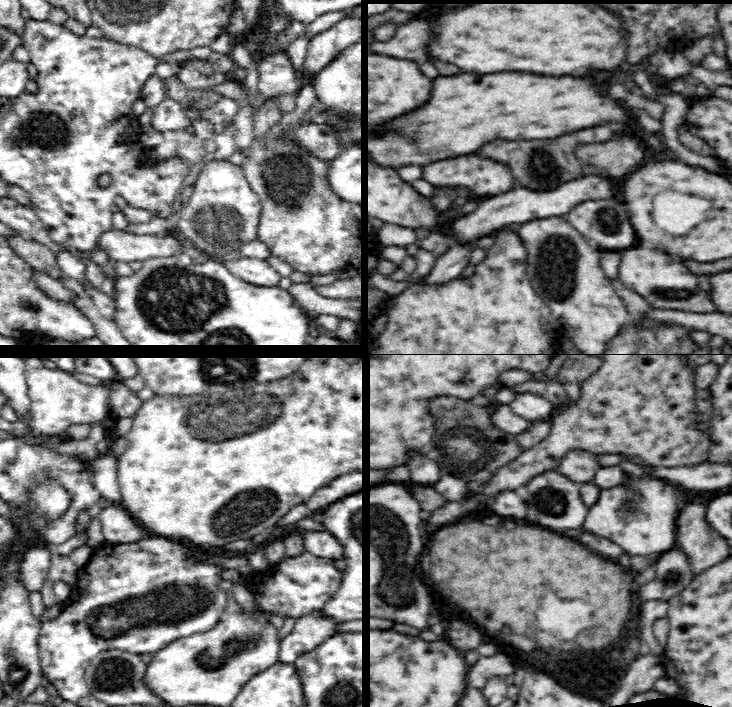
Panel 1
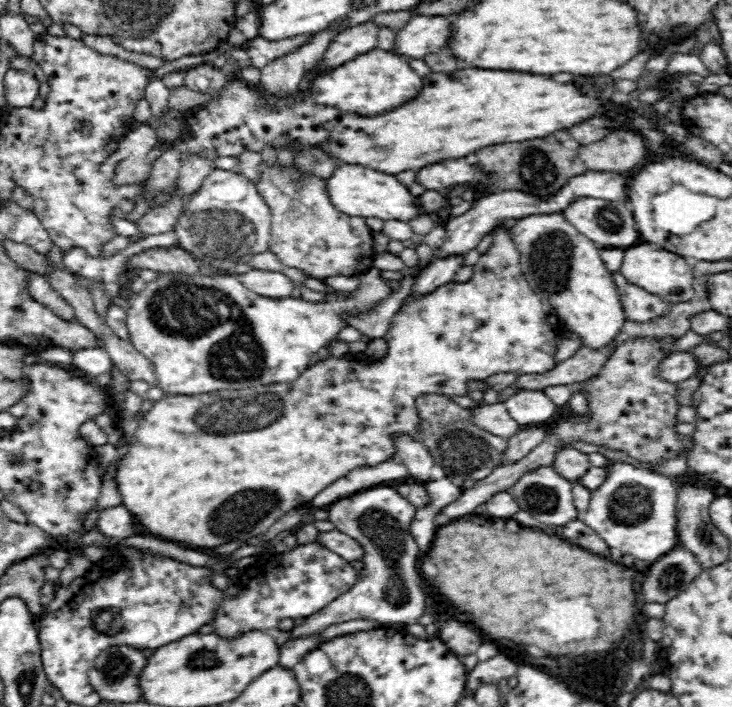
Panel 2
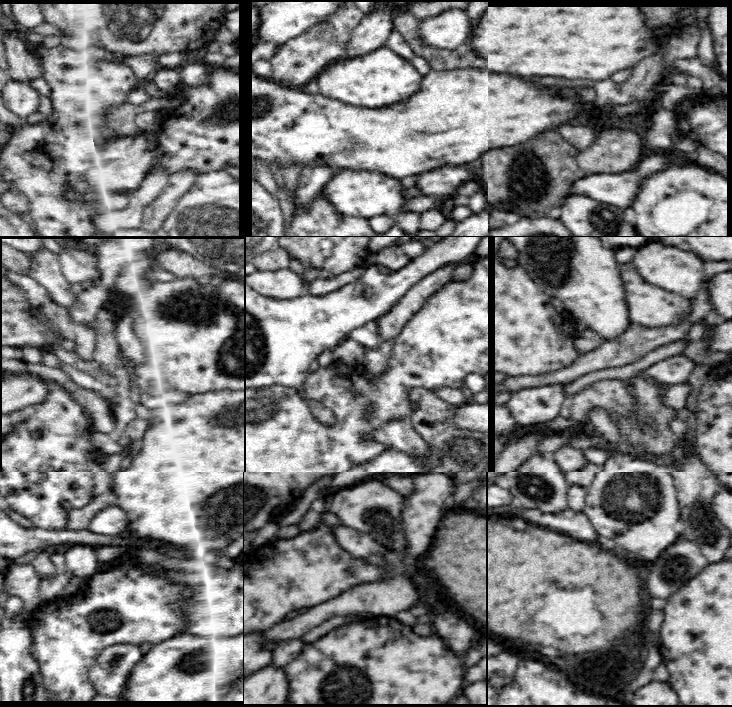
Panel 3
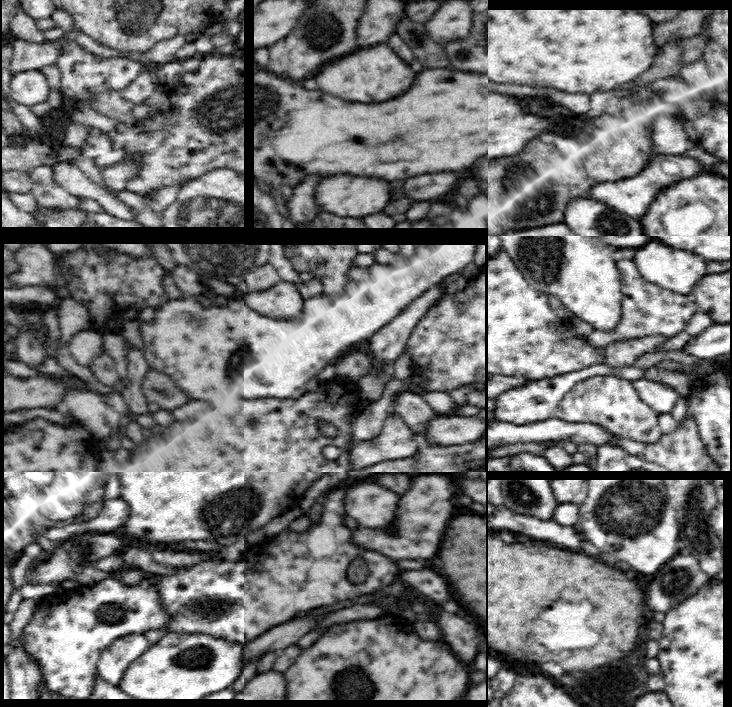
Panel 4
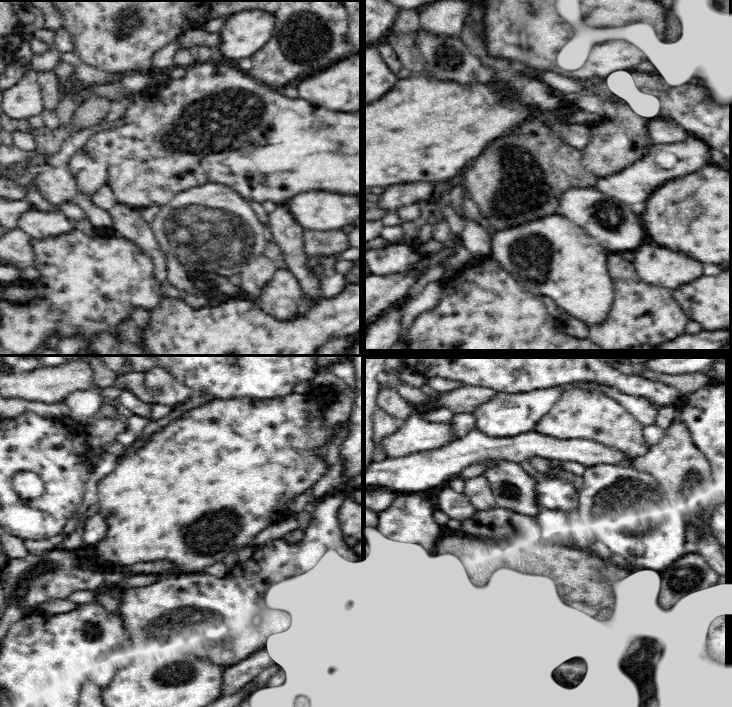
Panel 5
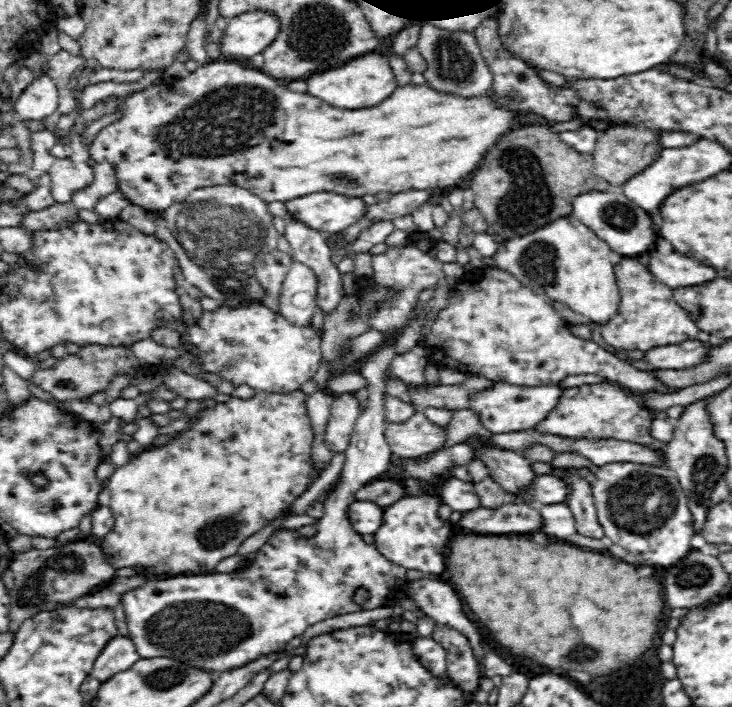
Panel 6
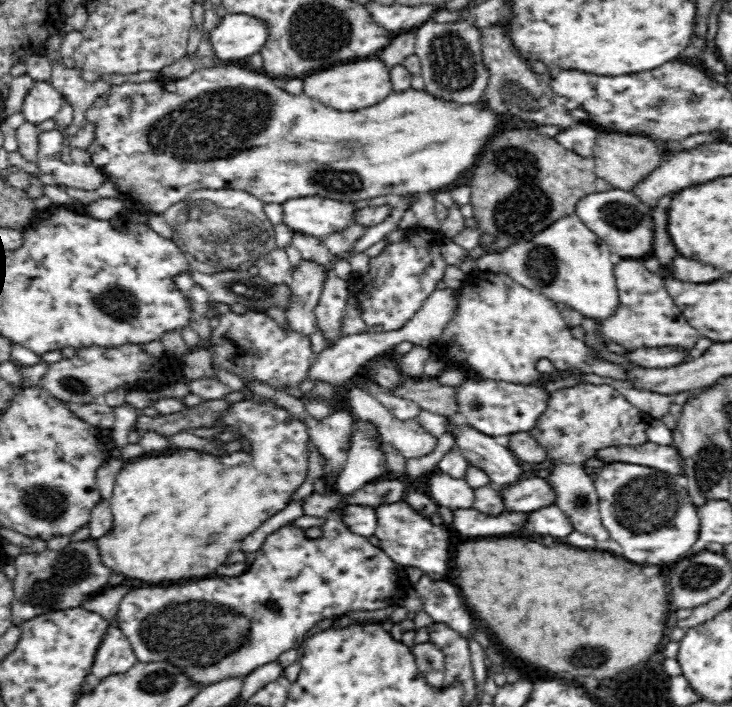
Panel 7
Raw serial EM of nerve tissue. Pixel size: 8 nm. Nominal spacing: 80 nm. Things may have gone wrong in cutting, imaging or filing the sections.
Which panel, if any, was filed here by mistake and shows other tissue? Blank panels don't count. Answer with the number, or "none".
none

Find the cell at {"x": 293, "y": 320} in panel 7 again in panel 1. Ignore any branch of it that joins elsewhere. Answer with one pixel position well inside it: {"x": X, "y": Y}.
{"x": 260, "y": 272}

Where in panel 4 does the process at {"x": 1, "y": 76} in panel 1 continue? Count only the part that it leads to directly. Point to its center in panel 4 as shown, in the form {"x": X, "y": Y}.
{"x": 30, "y": 88}

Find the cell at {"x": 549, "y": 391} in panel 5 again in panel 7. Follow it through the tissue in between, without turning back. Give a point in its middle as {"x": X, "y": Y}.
{"x": 495, "y": 408}

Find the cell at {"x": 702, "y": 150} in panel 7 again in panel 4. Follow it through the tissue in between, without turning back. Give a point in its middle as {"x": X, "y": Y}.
{"x": 634, "y": 196}

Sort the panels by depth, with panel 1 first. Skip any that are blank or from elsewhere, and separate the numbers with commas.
1, 2, 3, 4, 5, 6, 7

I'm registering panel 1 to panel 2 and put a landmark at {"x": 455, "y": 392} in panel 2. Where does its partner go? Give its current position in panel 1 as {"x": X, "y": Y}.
{"x": 459, "y": 393}

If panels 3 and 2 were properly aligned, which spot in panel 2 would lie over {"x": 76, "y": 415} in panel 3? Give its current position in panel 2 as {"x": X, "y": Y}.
{"x": 74, "y": 408}

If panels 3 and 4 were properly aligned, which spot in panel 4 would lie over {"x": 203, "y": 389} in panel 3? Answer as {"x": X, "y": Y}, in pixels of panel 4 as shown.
{"x": 203, "y": 403}

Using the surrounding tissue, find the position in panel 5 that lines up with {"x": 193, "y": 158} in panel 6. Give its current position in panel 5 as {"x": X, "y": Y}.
{"x": 181, "y": 162}

